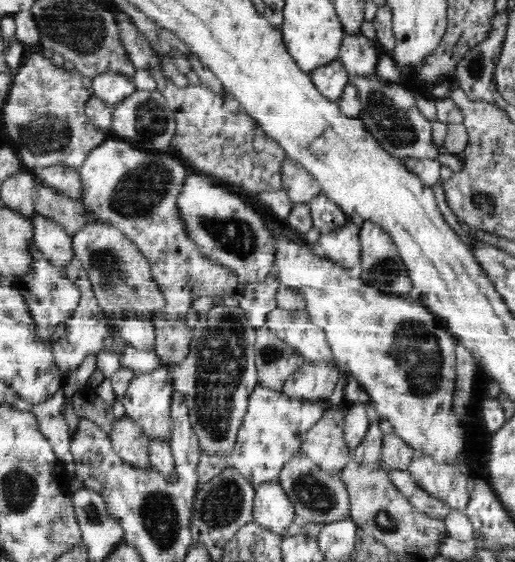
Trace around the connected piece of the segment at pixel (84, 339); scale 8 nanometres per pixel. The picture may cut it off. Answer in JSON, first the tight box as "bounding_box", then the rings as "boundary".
{"bounding_box":[51,263,160,372],"boundary":[[[74,263],[73,266],[67,269],[65,275],[78,286],[80,299],[73,316],[61,330],[64,331],[64,337],[57,336],[51,340],[56,360],[63,371],[72,372],[83,362],[87,355],[97,354],[104,348],[111,348],[115,353],[120,354],[122,367],[128,367],[128,369],[133,371],[152,371],[154,367],[160,365],[155,353],[145,353],[145,351],[134,349],[129,345],[129,341],[125,341],[123,335],[119,333],[117,324],[108,321],[104,317],[102,310],[96,303],[97,299],[95,298],[90,280],[88,280],[87,271],[82,266]]]}

